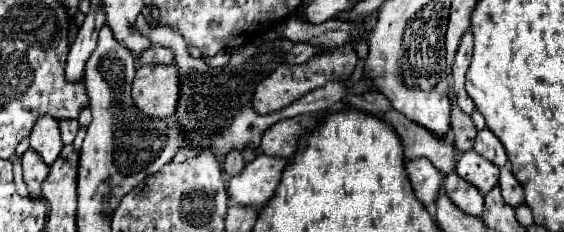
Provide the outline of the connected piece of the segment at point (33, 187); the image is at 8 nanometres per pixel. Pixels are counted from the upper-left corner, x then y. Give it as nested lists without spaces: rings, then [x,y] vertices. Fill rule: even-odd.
[[[28,150],[22,156],[22,168],[24,168],[24,182],[26,182],[28,192],[30,192],[28,198],[40,200],[42,198],[42,192],[40,192],[42,178],[46,178],[46,174],[50,172],[50,166],[46,166],[42,162],[42,158],[38,158],[38,154],[34,154],[32,150]]]

